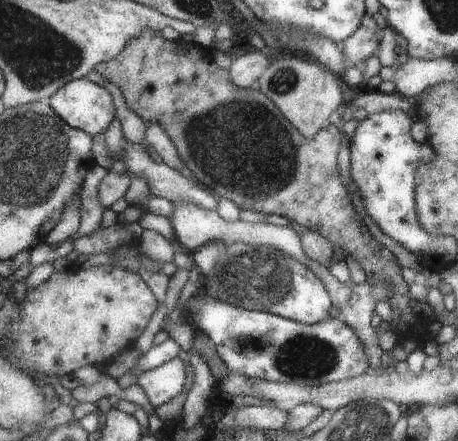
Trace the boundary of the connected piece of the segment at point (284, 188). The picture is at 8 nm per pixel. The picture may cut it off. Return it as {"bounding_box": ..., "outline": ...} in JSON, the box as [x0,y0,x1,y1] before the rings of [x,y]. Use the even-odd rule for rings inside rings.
{"bounding_box":[95,29,433,347],"outline":[[[146,29],[130,41],[121,55],[98,64],[95,70],[106,81],[118,86],[128,108],[145,124],[157,123],[166,129],[184,164],[199,184],[215,190],[221,199],[229,199],[243,210],[277,215],[285,223],[296,222],[306,229],[317,231],[332,244],[333,250],[340,248],[344,257],[355,256],[367,281],[385,279],[390,282],[394,293],[387,302],[394,317],[389,324],[397,338],[413,339],[420,343],[420,347],[425,341],[433,342],[433,338],[426,334],[426,326],[431,323],[425,316],[415,315],[410,309],[411,298],[408,284],[400,275],[401,266],[388,249],[378,245],[370,236],[351,205],[346,186],[340,181],[336,158],[345,137],[340,127],[327,122],[311,138],[304,137],[257,86],[243,88],[231,81],[230,72],[215,64],[211,49],[182,38],[166,40],[159,31]]]}

